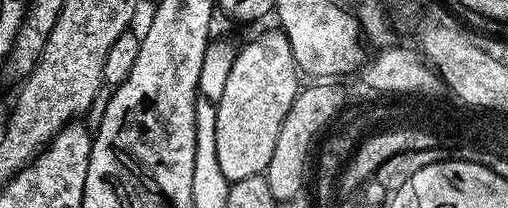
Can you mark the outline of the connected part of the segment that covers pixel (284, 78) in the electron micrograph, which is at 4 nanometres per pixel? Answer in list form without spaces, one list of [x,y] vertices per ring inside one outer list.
[[[281,30],[274,31],[261,33],[236,51],[225,90],[221,90],[215,142],[217,163],[229,182],[266,173],[277,134],[281,134],[281,122],[285,122],[285,114],[289,114],[301,87],[301,73],[295,67],[289,38]]]

